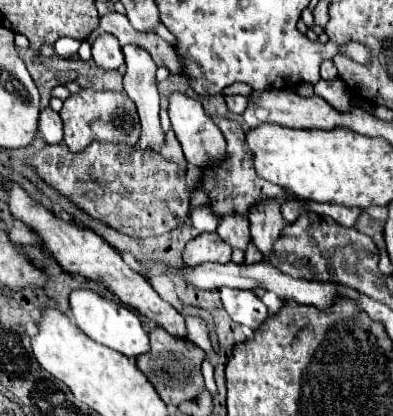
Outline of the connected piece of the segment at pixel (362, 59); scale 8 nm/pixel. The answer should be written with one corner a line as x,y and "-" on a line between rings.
350,43
346,49
348,49
346,53
354,57
354,61
358,61
358,63
368,63
370,53
366,53
366,49
364,49
362,45
358,45
358,43

